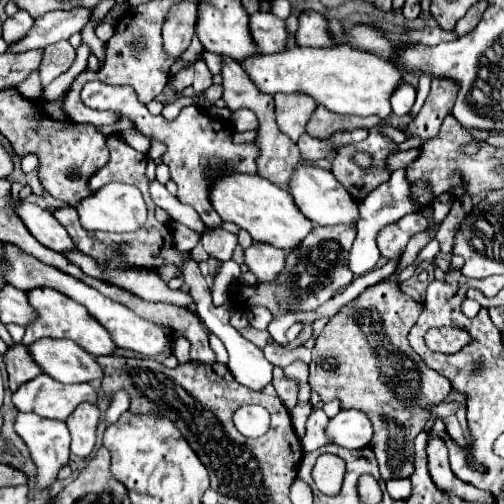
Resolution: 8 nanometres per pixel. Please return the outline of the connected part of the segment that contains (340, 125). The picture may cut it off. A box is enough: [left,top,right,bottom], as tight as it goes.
[307,106,381,138]

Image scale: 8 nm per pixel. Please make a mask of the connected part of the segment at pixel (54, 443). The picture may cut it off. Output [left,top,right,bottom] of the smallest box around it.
[15,412,71,490]

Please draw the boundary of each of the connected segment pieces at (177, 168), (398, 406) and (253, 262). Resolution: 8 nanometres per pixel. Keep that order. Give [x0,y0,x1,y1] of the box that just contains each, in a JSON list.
[[81,82,259,228],[309,226,451,480],[245,244,285,284]]

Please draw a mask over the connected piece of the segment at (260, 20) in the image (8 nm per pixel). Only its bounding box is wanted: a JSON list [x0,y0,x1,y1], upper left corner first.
[251,12,287,54]

